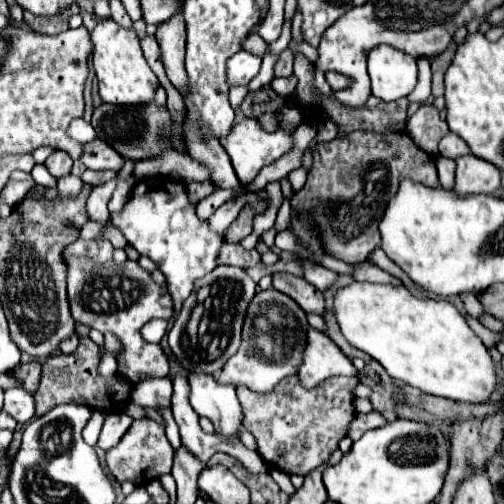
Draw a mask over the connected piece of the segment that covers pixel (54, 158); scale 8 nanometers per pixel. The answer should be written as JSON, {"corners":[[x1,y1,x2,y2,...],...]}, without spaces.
{"corners":[[57,149,53,155,49,155,49,157,45,159,43,165,47,167,47,171,49,171,55,179,59,179,61,175,69,175,71,165,73,165,73,159,69,157,67,151,59,151,59,149]]}

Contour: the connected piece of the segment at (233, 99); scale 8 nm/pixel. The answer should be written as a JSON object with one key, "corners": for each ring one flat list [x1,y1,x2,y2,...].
{"corners":[[233,87,233,89,229,91,229,103,231,103,231,107,233,107,233,109,239,109,239,105,241,105,243,99,245,99,245,95,247,95,247,87]]}

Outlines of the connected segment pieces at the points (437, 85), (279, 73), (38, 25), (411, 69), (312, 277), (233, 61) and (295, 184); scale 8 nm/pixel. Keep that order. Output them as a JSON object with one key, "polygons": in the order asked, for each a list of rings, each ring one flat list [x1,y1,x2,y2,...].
{"polygons":[[[451,45,447,51,443,51,441,55,433,57,433,61,431,61,431,71,433,71,433,97,443,95,443,91,445,91,443,75,445,75,445,71,447,71,451,59,453,59,455,47,457,47,457,45]],[[285,49,275,63,275,77,289,77,289,75,293,75,293,55,289,49]],[[71,5,67,11,59,13,59,15,51,15,51,17,37,17,29,11,25,11,25,23,37,31,37,33,45,33,45,35,57,35,61,31,67,31,69,29,69,17,79,13,79,5]],[[379,45,369,53,369,77,375,97,381,101,397,101,415,89,417,61,399,49]],[[303,261,301,267,303,267,303,277,311,285,315,285,319,291,327,291,337,281,337,273,325,269,325,267,319,267,319,265,313,265,313,263,307,263,307,261]],[[239,51,227,63,229,87,247,85,259,73,259,67,261,67,261,59,257,55,251,55,247,51]],[[299,167,299,169,295,169,295,171,289,175,289,181,291,181,293,191,299,191,299,189,305,185,305,177,307,177,307,169,305,169,305,167]]]}

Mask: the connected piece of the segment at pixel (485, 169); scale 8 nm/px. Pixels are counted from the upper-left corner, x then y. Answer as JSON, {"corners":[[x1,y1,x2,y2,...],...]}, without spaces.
{"corners":[[465,155,457,159,457,173,455,173,455,185,453,191,459,197,467,195,479,195,479,193,493,193,501,185,501,171,483,161,475,155]]}

